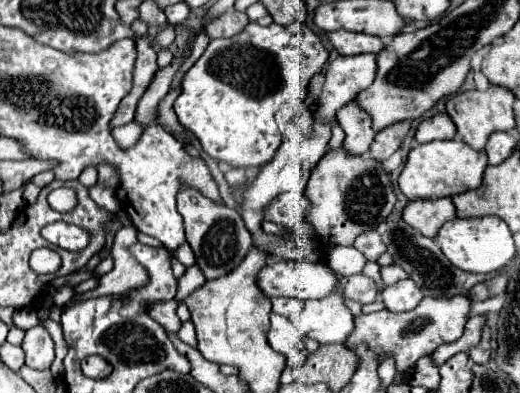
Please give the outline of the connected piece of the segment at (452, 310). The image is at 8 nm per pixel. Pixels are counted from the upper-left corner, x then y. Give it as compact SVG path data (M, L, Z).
M452 296L452 298L424 298L414 310L410 312L390 312L380 310L372 314L360 314L354 318L354 334L350 336L350 342L346 346L356 346L358 342L366 342L374 352L378 352L380 360L384 352L396 354L396 368L398 372L406 372L414 366L414 362L434 352L444 342L454 342L458 336L462 336L464 326L468 322L472 300L466 296Z

